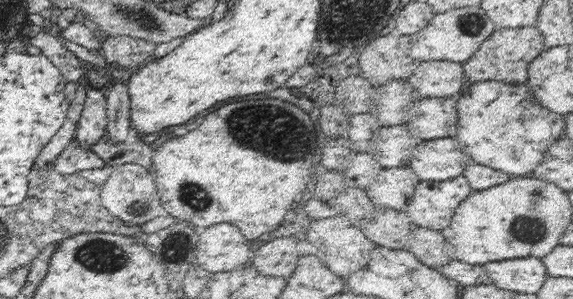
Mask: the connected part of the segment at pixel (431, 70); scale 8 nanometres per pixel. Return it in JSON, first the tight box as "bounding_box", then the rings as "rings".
{"bounding_box":[406,61,464,97],"rings":[[[424,61],[406,79],[422,97],[452,97],[464,85],[464,69],[452,61]]]}

